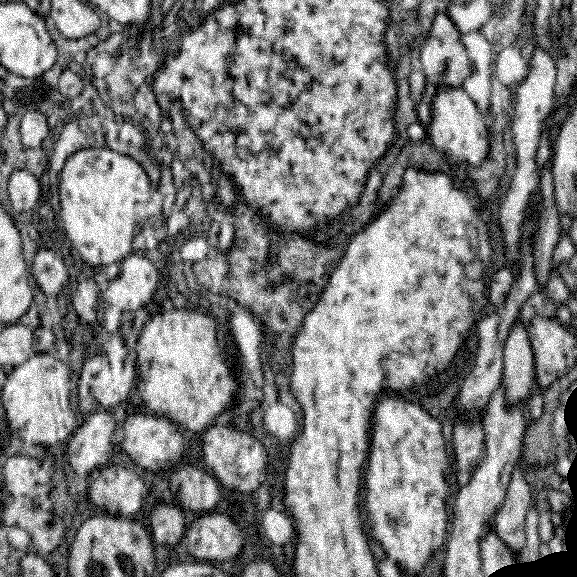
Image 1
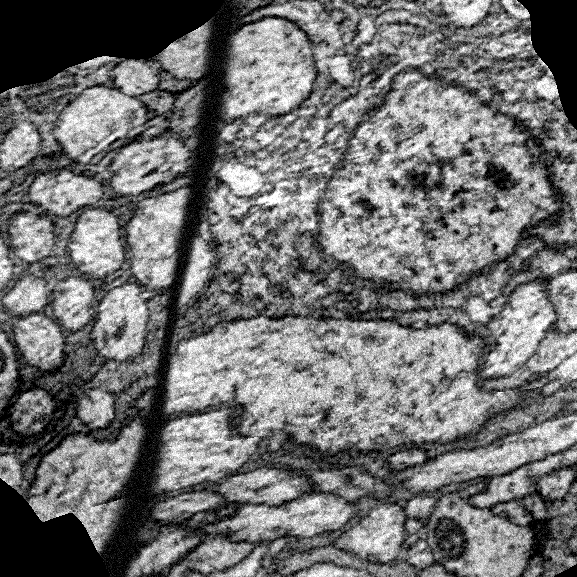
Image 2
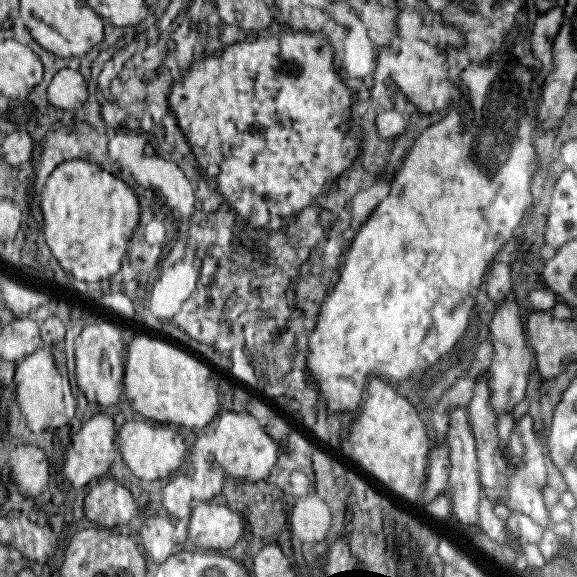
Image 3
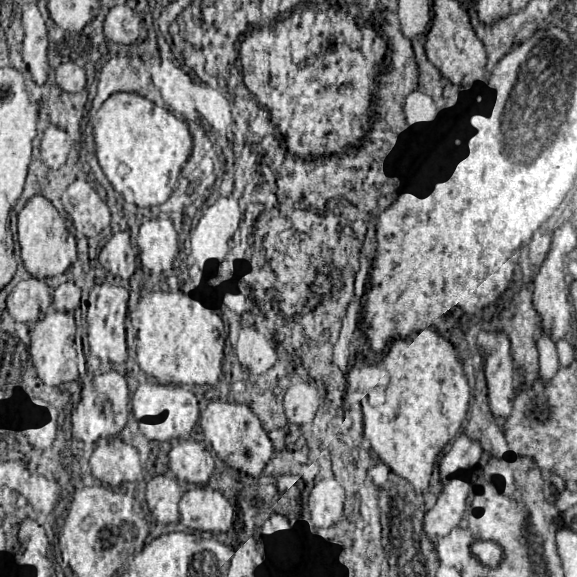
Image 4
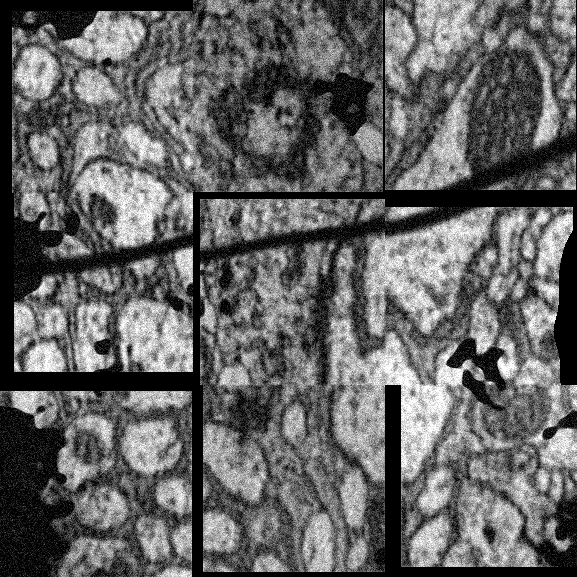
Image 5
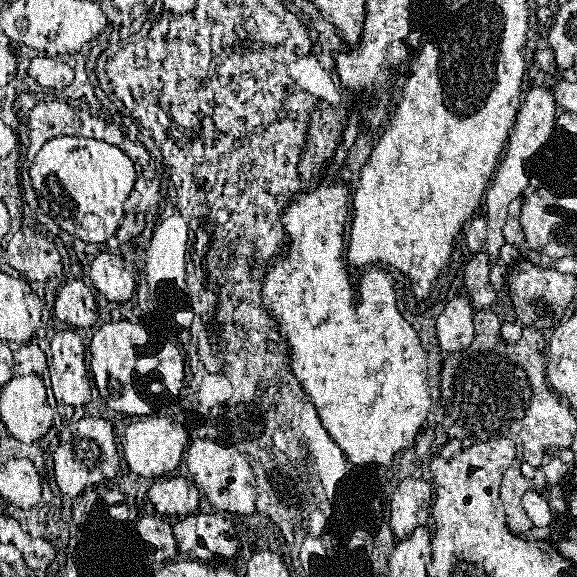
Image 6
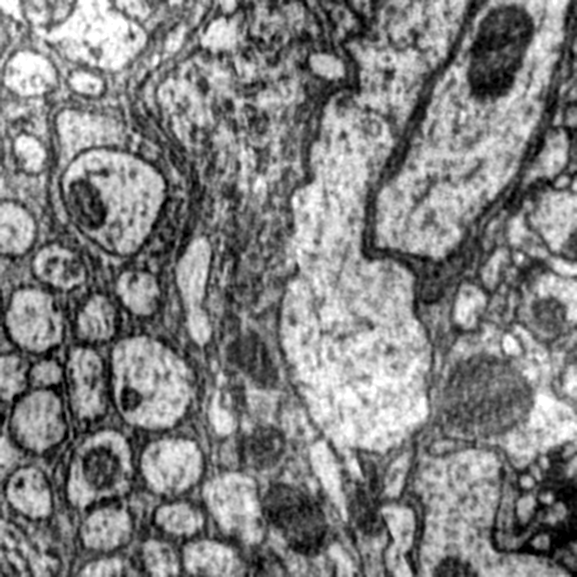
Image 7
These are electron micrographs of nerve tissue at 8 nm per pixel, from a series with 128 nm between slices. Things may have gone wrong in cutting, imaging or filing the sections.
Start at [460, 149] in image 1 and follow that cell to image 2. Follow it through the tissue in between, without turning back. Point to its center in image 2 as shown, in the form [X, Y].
[527, 318]

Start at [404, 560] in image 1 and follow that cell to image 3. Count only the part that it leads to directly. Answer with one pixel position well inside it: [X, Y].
[381, 468]

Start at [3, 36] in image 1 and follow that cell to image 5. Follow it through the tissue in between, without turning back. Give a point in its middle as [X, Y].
[37, 72]

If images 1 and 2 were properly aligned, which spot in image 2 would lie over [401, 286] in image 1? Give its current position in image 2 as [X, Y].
[325, 382]

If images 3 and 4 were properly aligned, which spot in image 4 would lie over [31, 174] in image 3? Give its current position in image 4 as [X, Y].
[85, 101]

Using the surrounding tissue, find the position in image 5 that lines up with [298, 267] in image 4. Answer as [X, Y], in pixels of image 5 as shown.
[275, 287]

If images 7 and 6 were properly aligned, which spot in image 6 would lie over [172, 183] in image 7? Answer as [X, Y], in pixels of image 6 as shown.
[140, 164]

